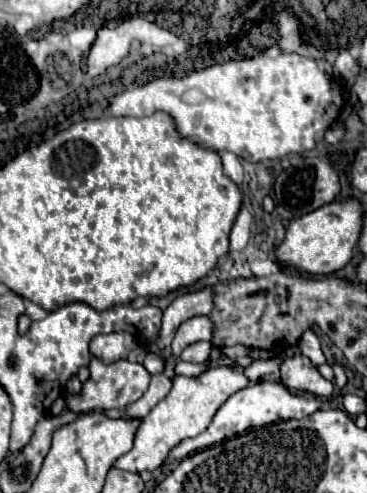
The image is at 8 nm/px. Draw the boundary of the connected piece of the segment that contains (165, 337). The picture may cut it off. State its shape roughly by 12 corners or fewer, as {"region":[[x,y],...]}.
{"region":[[213,287],[179,295],[165,311],[157,343],[147,351],[165,355],[173,379],[171,341],[177,327],[213,309]]}

